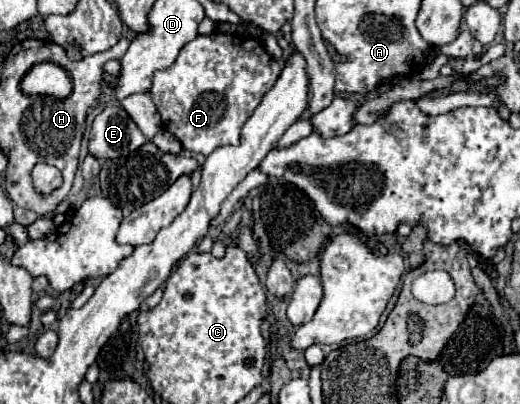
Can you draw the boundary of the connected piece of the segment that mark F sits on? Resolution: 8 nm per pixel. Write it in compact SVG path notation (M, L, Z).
M214 31L210 35L198 35L194 41L186 43L182 47L178 59L174 61L174 65L170 65L164 71L156 71L150 95L152 95L156 109L162 115L164 129L170 131L172 135L176 135L184 149L202 153L208 157L220 145L238 145L240 129L242 129L246 117L250 117L250 113L254 113L254 109L262 101L264 93L268 93L272 89L278 75L280 75L278 61L266 53L266 49L258 37L240 33L240 41L238 41L230 33Z

